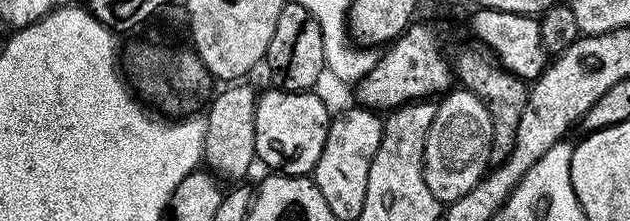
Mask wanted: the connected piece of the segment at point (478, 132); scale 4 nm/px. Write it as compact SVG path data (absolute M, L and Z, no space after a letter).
M448 90L438 100L433 125L429 125L427 147L423 151L425 185L429 185L433 197L437 197L443 205L453 204L465 197L465 193L483 180L491 163L493 121L489 117L489 109L485 109L483 102L472 91L455 90Z

